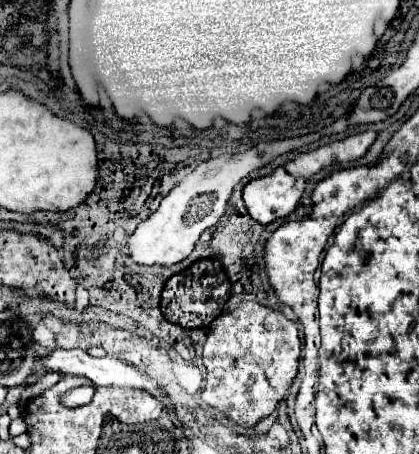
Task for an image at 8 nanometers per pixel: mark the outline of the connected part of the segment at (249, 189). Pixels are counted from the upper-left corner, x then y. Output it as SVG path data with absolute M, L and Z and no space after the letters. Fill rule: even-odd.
M277 167L269 175L249 181L243 187L243 201L257 223L269 225L297 209L303 189L305 179L295 179L283 167Z

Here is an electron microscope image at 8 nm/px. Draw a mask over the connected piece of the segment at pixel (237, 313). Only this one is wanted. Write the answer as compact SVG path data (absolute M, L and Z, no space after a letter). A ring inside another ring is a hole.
M239 303L239 307L227 315L221 315L215 321L215 327L209 331L205 345L203 345L203 365L207 369L205 375L205 389L201 393L201 399L221 411L227 419L233 423L249 429L267 415L271 415L281 399L285 397L287 389L291 387L301 357L301 341L297 323L289 321L281 311L275 311L271 307L263 307L259 303Z

